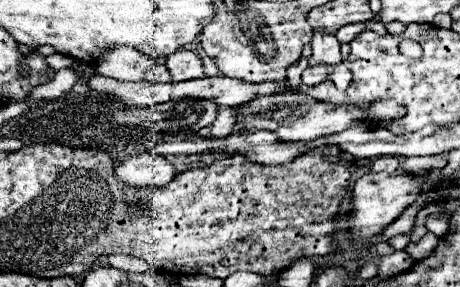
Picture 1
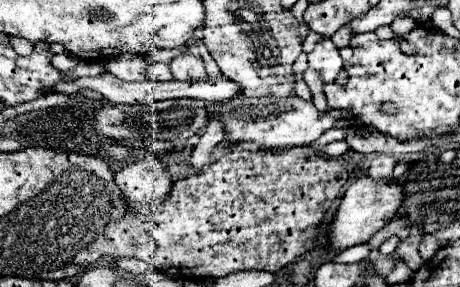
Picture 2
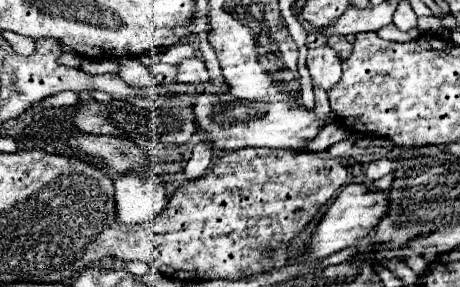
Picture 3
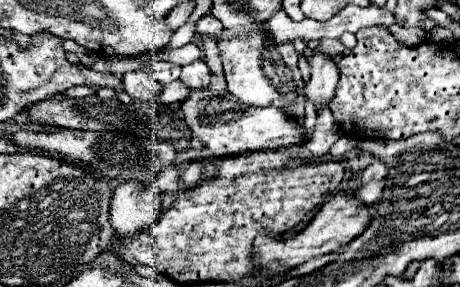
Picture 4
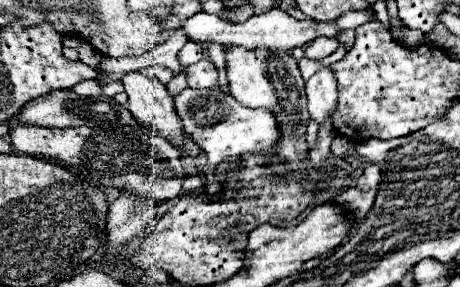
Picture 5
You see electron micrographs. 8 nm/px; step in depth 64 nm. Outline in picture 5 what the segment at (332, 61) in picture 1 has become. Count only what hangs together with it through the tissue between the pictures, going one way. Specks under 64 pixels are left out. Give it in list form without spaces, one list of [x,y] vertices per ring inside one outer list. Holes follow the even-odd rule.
[[[330,68],[318,70],[306,82],[306,96],[308,96],[308,112],[316,124],[324,124],[328,118],[332,118],[338,104],[338,92],[336,78]]]

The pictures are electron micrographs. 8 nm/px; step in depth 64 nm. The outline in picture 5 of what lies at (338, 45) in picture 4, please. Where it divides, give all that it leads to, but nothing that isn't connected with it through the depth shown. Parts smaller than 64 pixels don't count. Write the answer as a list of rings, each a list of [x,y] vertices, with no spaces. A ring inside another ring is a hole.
[[[316,38],[312,44],[308,44],[304,48],[304,58],[310,60],[322,60],[326,56],[330,56],[338,46],[336,38]]]

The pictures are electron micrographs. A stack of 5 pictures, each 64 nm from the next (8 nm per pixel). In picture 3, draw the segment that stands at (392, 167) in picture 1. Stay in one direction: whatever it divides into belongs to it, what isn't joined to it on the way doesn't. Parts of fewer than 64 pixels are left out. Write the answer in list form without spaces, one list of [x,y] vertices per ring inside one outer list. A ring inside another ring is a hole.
[[[382,158],[382,160],[374,160],[368,164],[366,168],[366,182],[374,182],[386,174],[392,172],[392,162],[388,158]]]

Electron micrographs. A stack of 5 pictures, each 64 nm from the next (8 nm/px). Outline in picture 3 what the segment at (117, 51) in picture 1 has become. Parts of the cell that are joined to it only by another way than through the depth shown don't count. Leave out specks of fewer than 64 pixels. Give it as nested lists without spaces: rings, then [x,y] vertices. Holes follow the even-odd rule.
[[[122,58],[118,76],[126,84],[132,84],[132,88],[154,88],[156,86],[156,80],[150,76],[146,66],[138,58]]]

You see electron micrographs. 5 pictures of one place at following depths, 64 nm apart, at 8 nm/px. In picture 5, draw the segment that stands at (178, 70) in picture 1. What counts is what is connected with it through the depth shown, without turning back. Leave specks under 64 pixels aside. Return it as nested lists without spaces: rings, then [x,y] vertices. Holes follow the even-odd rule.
[[[208,58],[184,68],[184,72],[188,74],[190,88],[216,88],[218,84],[218,70]]]

